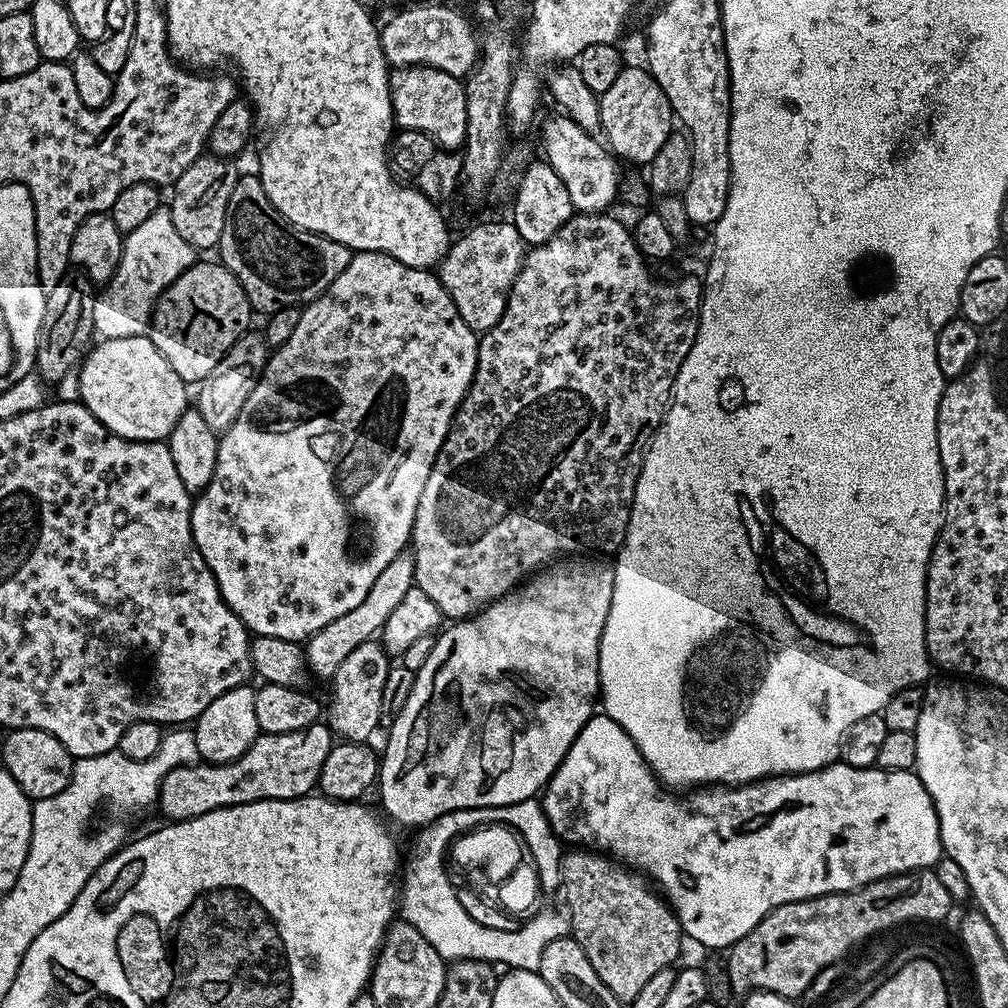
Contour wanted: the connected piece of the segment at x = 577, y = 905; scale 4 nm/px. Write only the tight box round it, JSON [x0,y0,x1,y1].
[561,850,682,1005]

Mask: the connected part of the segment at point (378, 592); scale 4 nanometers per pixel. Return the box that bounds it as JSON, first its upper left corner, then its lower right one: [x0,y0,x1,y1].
[306,551,416,682]

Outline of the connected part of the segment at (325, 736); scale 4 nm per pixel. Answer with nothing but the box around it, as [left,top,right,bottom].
[158,722,334,821]

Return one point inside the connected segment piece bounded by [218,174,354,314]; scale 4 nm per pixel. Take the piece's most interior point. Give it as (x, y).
(279, 265)

